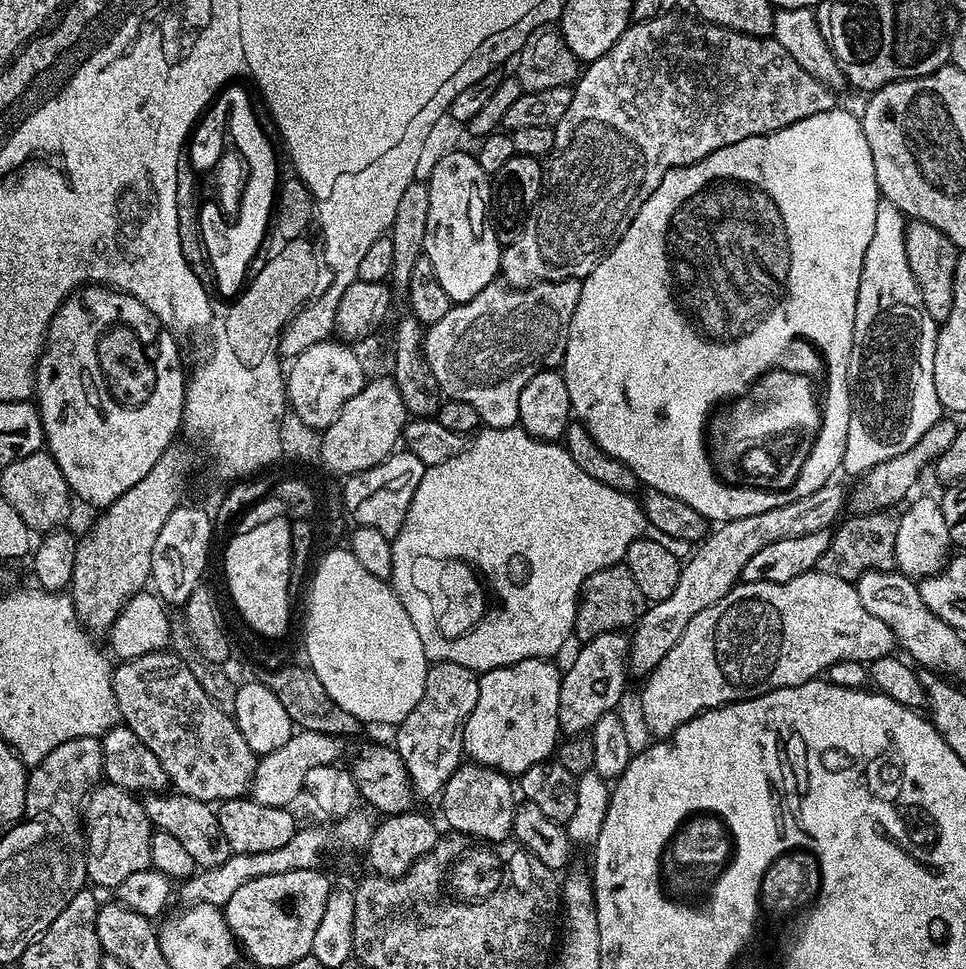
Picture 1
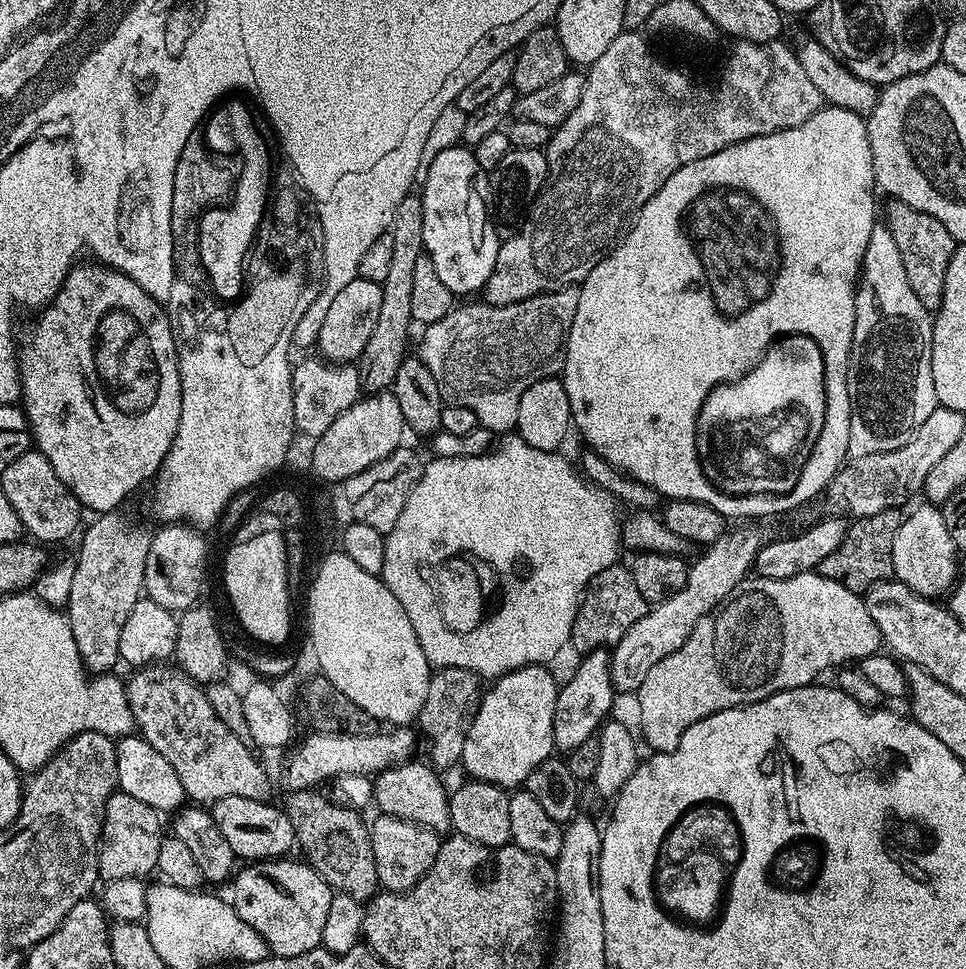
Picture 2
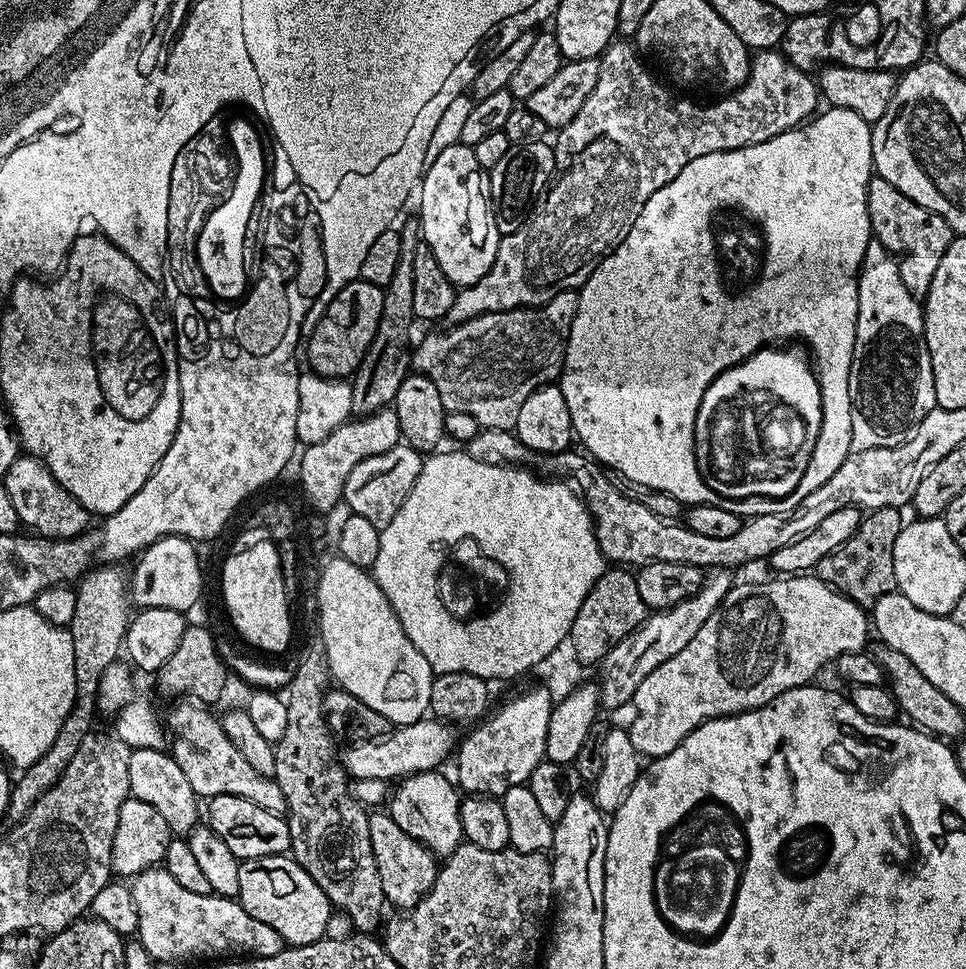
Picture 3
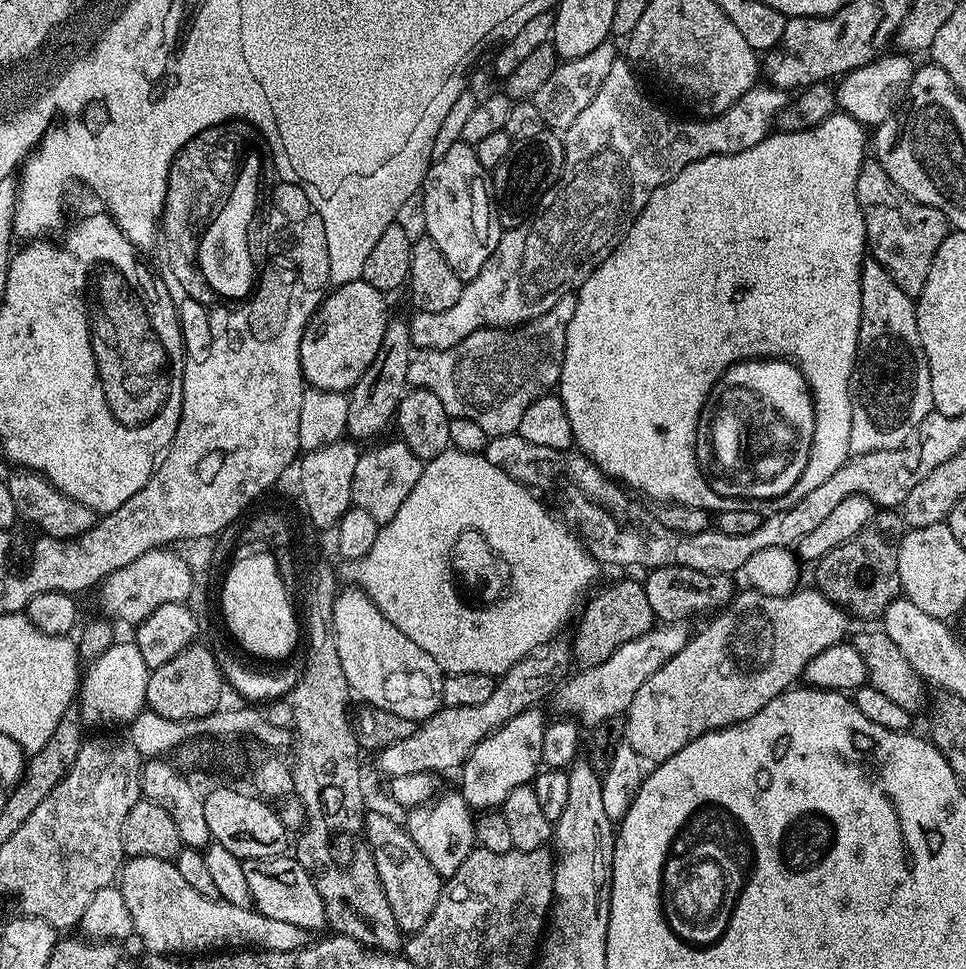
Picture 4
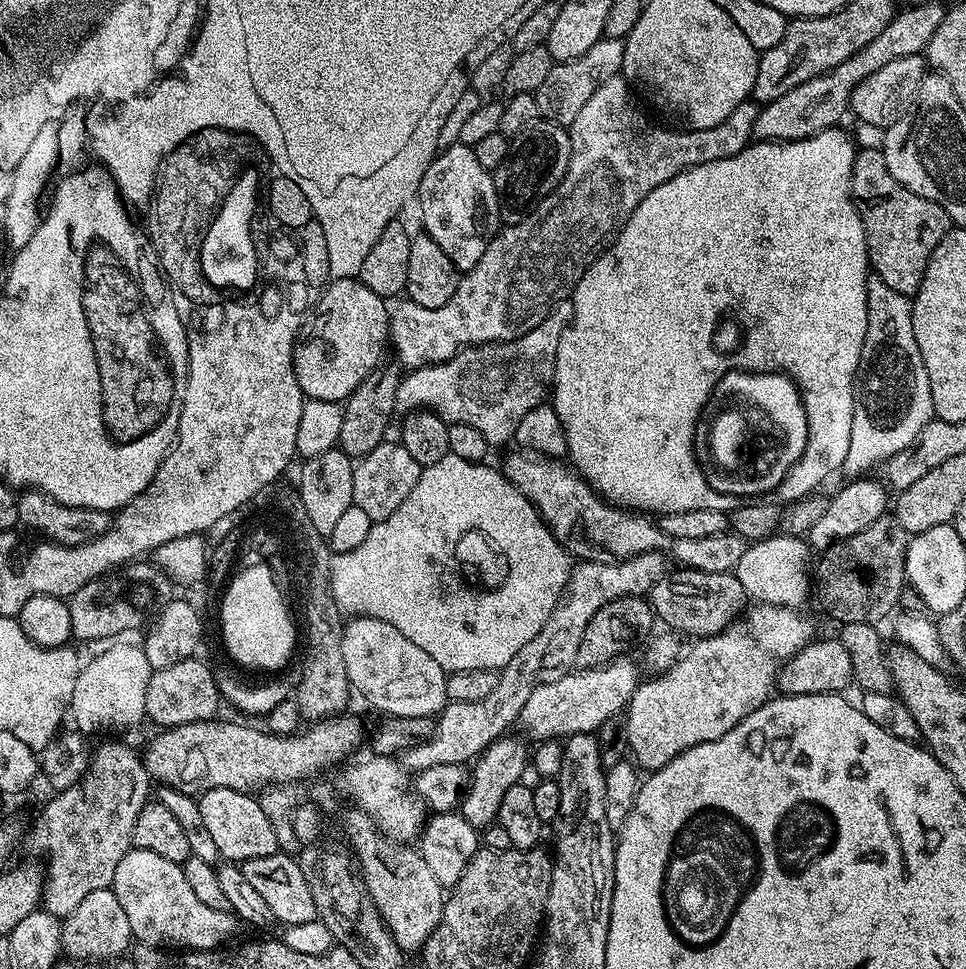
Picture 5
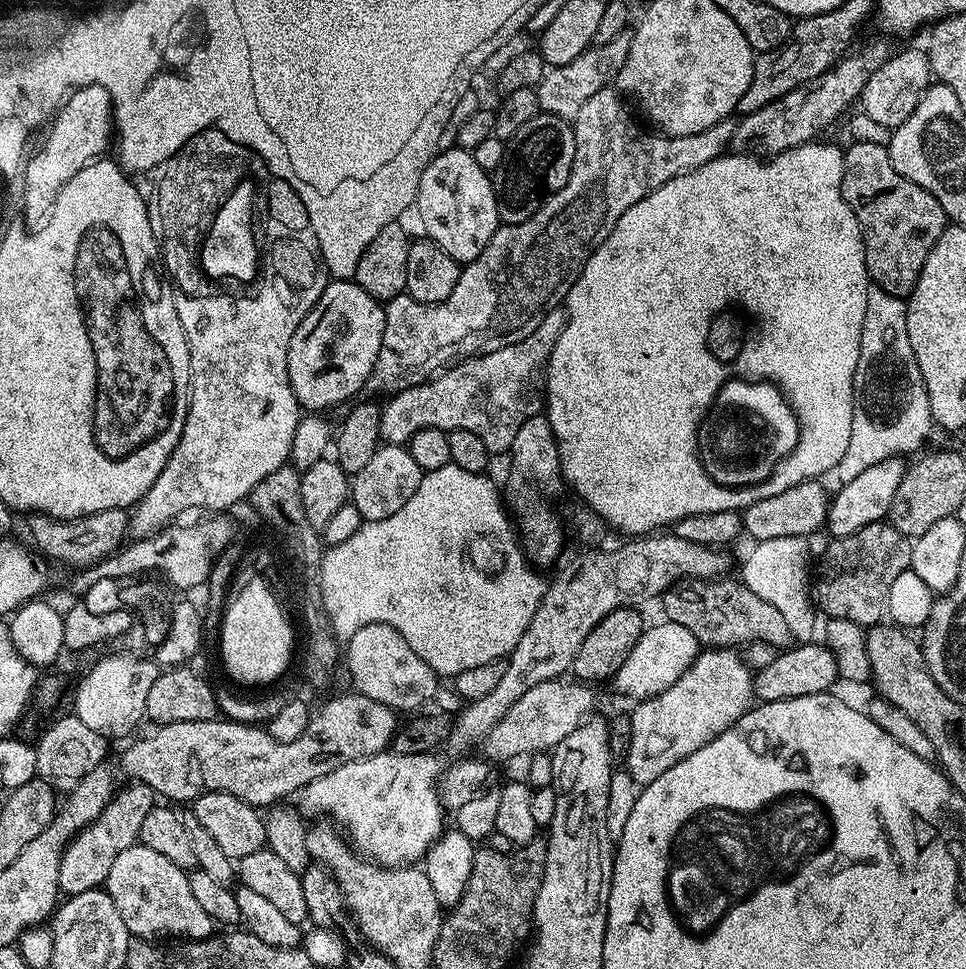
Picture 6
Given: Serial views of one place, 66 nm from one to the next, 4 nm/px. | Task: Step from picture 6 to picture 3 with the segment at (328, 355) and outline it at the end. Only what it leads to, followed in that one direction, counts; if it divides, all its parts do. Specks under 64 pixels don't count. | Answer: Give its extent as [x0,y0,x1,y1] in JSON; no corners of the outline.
[307,279,383,379]

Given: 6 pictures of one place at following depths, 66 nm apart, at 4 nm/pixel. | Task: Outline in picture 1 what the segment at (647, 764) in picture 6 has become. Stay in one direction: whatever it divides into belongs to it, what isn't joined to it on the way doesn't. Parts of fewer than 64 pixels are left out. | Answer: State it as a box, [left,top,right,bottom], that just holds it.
[640,570,897,738]

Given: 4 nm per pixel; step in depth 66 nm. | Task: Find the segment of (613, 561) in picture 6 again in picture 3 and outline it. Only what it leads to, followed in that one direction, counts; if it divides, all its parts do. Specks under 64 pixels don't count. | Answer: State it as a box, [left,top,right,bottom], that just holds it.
[342,718,458,782]

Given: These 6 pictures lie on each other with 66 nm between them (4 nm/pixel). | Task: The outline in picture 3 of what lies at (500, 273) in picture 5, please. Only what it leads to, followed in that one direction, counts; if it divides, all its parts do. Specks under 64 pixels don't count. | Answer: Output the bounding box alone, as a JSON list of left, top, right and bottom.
[446,38,817,325]

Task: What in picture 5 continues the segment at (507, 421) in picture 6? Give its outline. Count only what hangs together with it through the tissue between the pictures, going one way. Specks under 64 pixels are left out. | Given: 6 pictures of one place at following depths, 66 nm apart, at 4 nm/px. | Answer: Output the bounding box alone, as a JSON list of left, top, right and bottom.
[396,302,571,446]

